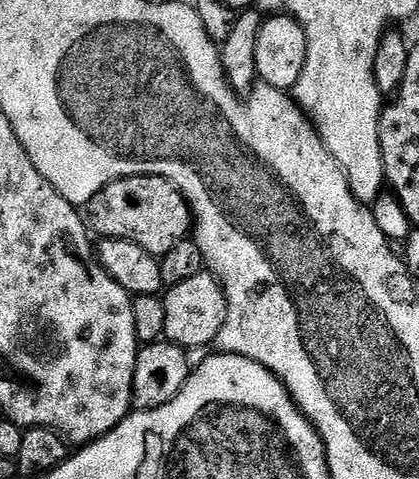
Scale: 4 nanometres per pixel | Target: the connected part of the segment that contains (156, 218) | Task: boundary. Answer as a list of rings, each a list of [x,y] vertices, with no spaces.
[[[148,174],[110,182],[93,196],[85,214],[90,229],[96,235],[99,233],[100,239],[129,240],[156,256],[165,255],[177,244],[188,241],[193,230],[191,207],[183,193],[169,180]]]

